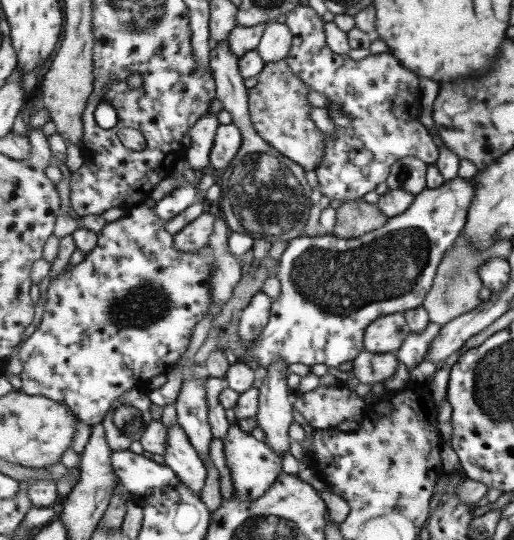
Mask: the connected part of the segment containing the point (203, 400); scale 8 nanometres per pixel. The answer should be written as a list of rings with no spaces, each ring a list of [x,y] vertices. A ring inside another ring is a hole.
[[[208,376],[201,380],[184,382],[183,389],[174,404],[177,410],[177,422],[188,433],[204,464],[209,460],[208,452],[211,451],[211,442],[215,437],[209,421],[210,409],[205,387],[207,380]]]

